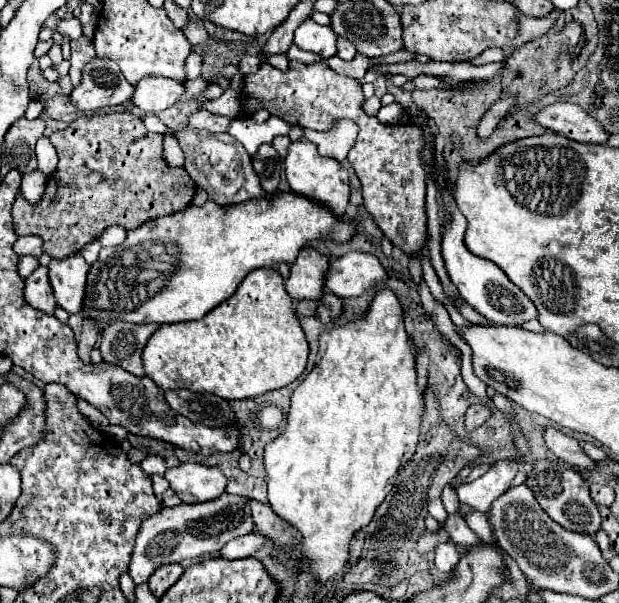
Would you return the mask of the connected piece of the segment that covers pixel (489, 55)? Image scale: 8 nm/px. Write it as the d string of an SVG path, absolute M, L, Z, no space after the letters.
M486 49L484 53L480 53L476 59L472 59L474 65L486 65L486 63L492 63L492 61L502 61L504 59L504 51L502 49Z

